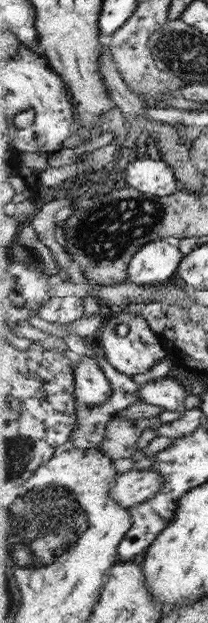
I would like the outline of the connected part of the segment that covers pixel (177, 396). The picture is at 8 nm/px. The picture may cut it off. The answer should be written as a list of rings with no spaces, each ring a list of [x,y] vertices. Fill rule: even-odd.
[[[174,373],[167,378],[147,381],[141,385],[141,389],[143,389],[141,390],[143,401],[151,405],[163,406],[171,411],[180,411],[182,415],[189,411],[185,405],[189,392],[187,392],[187,387],[175,380]]]

